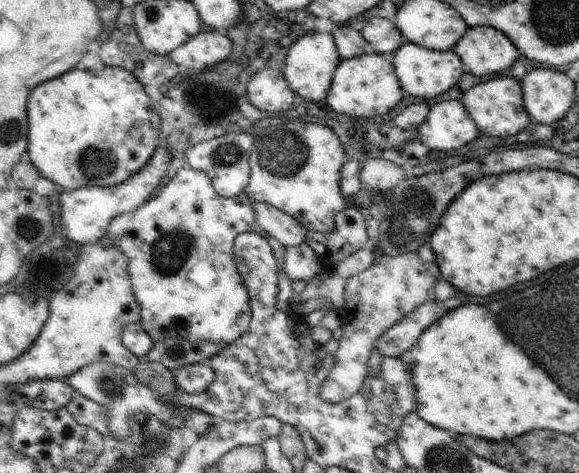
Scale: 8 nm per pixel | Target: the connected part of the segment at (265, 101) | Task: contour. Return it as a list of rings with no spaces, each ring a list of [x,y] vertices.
[[[267,67],[257,71],[247,83],[246,95],[250,103],[263,112],[284,113],[298,105],[298,96],[289,88],[279,69]]]

